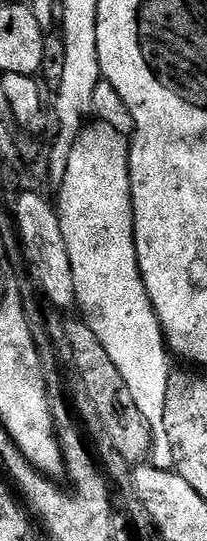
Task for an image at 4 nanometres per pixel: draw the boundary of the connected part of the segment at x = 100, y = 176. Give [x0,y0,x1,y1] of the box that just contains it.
[56,120,173,469]

